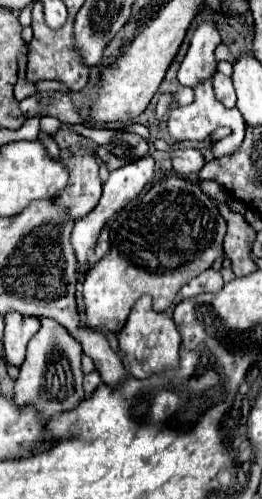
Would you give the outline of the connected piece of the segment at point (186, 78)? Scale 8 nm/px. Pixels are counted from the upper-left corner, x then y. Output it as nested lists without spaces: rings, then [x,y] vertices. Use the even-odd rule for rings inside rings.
[[[202,24],[190,42],[190,50],[180,64],[178,70],[178,80],[182,86],[194,88],[202,80],[208,78],[216,70],[216,60],[214,52],[216,47],[221,43],[221,37],[218,30],[212,24]]]

